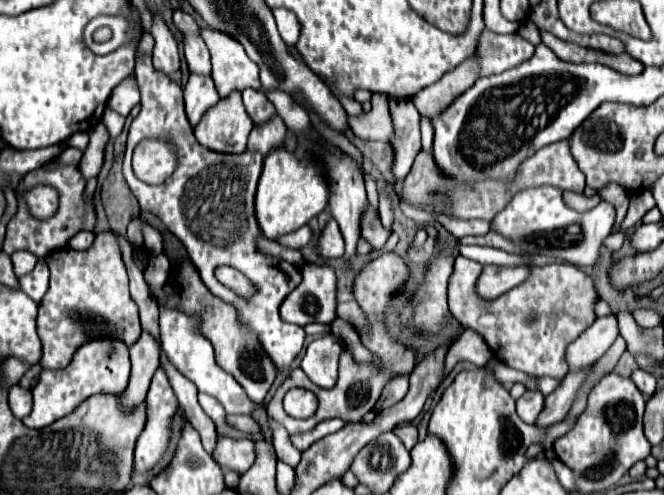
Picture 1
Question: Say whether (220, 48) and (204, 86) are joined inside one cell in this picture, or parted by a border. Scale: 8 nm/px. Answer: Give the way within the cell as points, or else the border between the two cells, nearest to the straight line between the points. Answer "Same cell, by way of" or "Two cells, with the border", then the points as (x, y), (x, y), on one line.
Two cells, with the border (210, 75), (213, 77), (213, 80), (215, 81), (215, 86), (219, 91), (220, 99)

